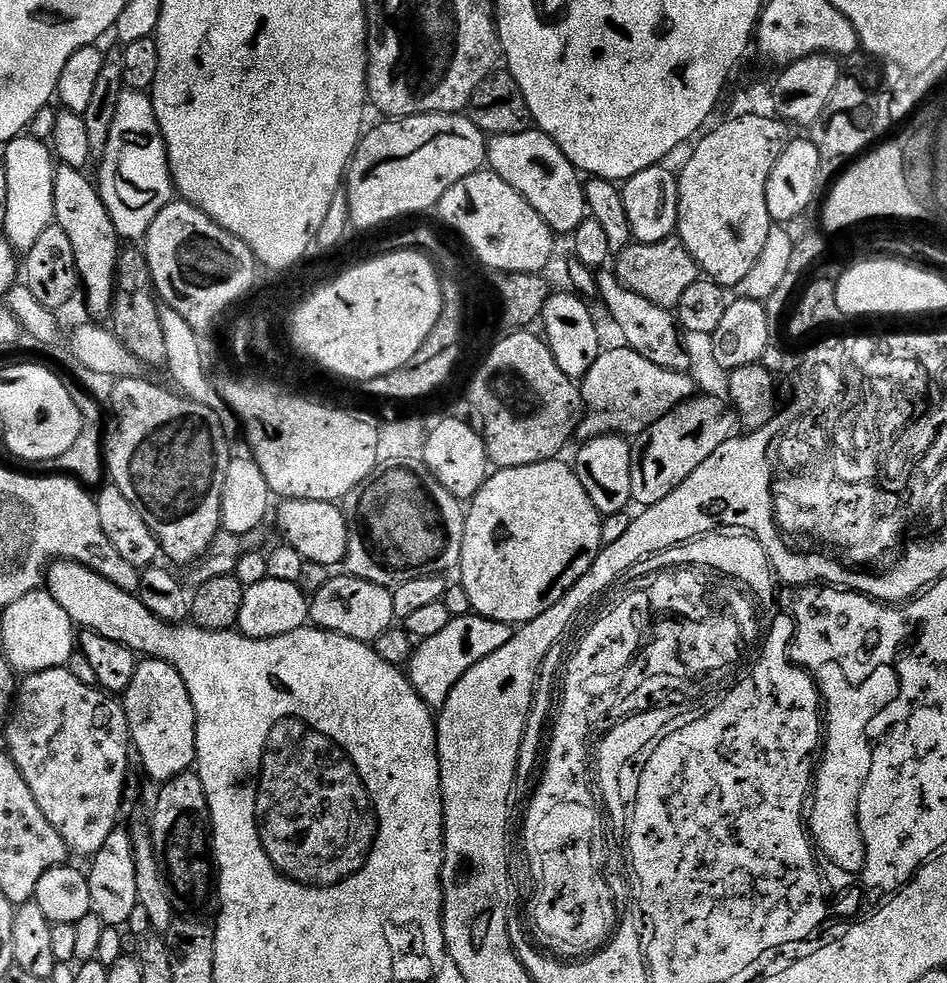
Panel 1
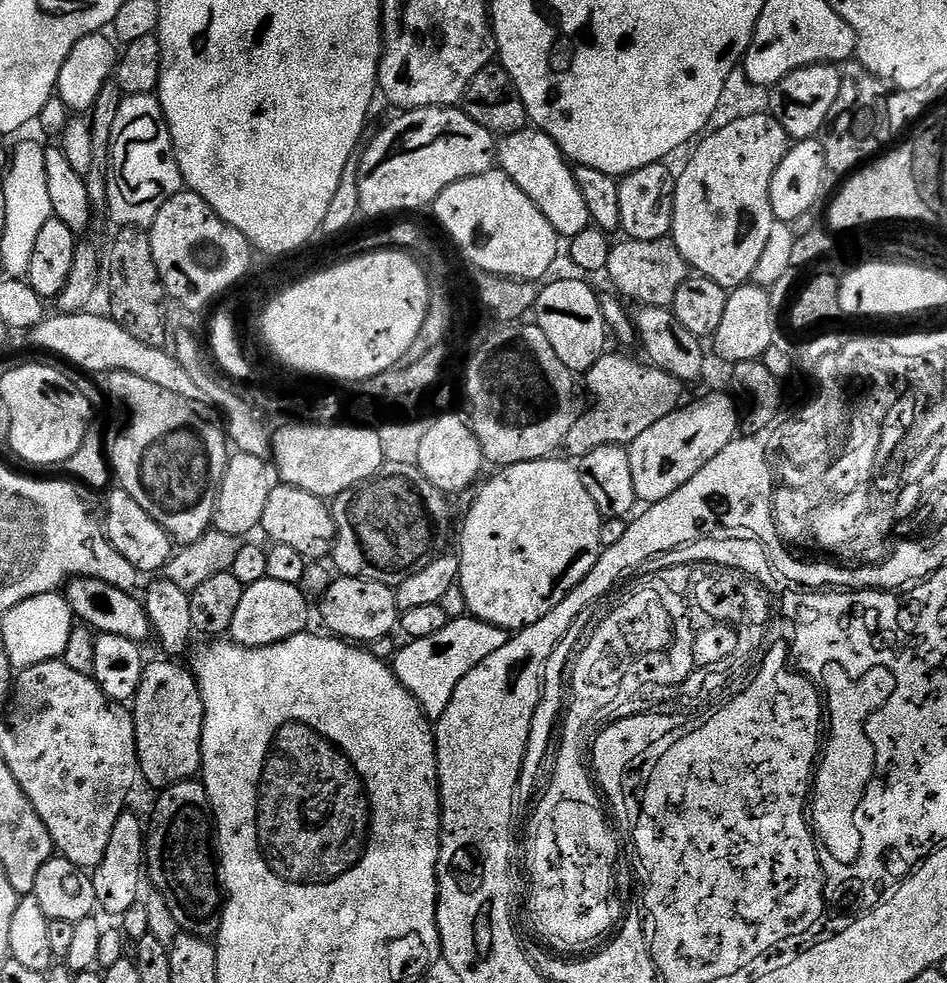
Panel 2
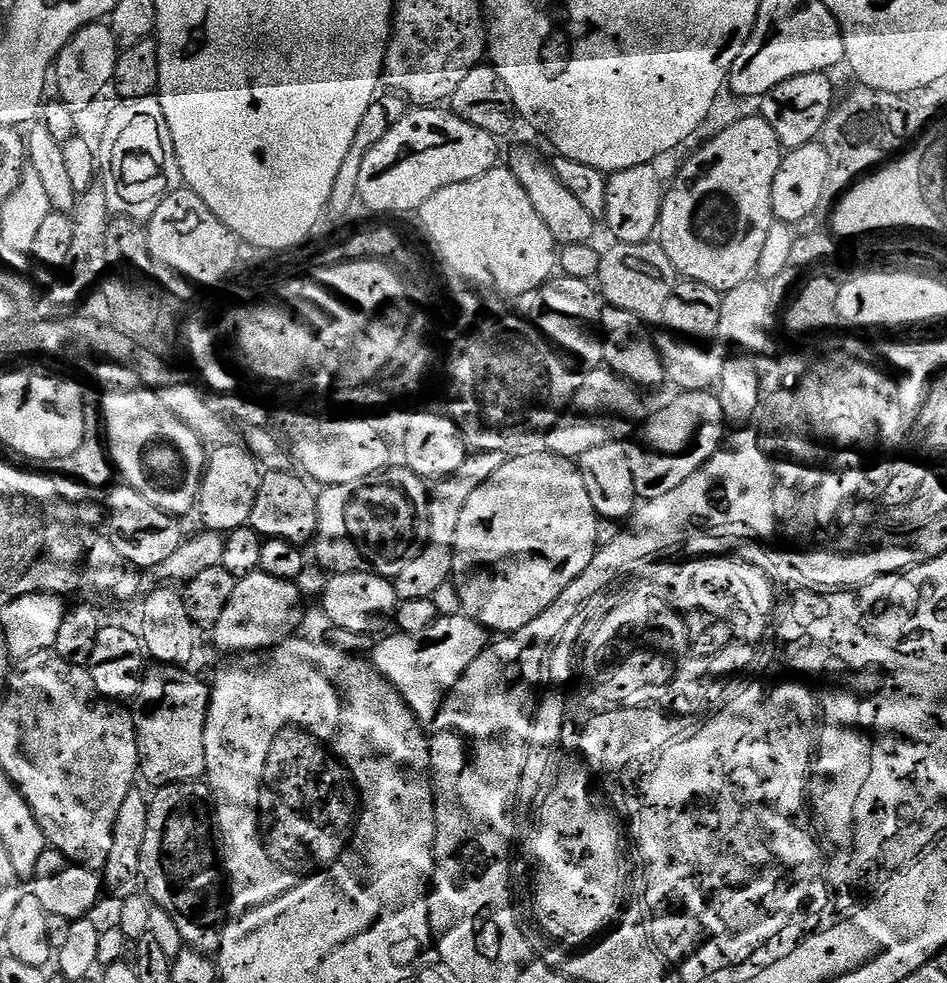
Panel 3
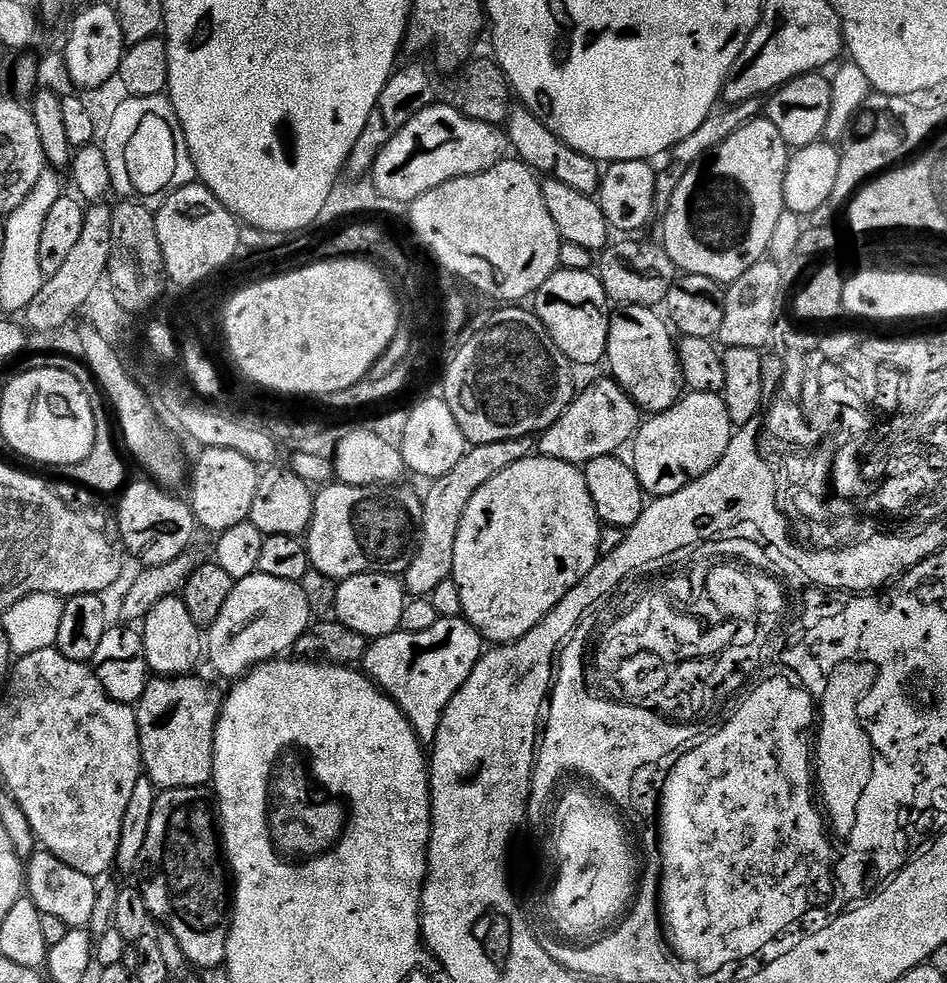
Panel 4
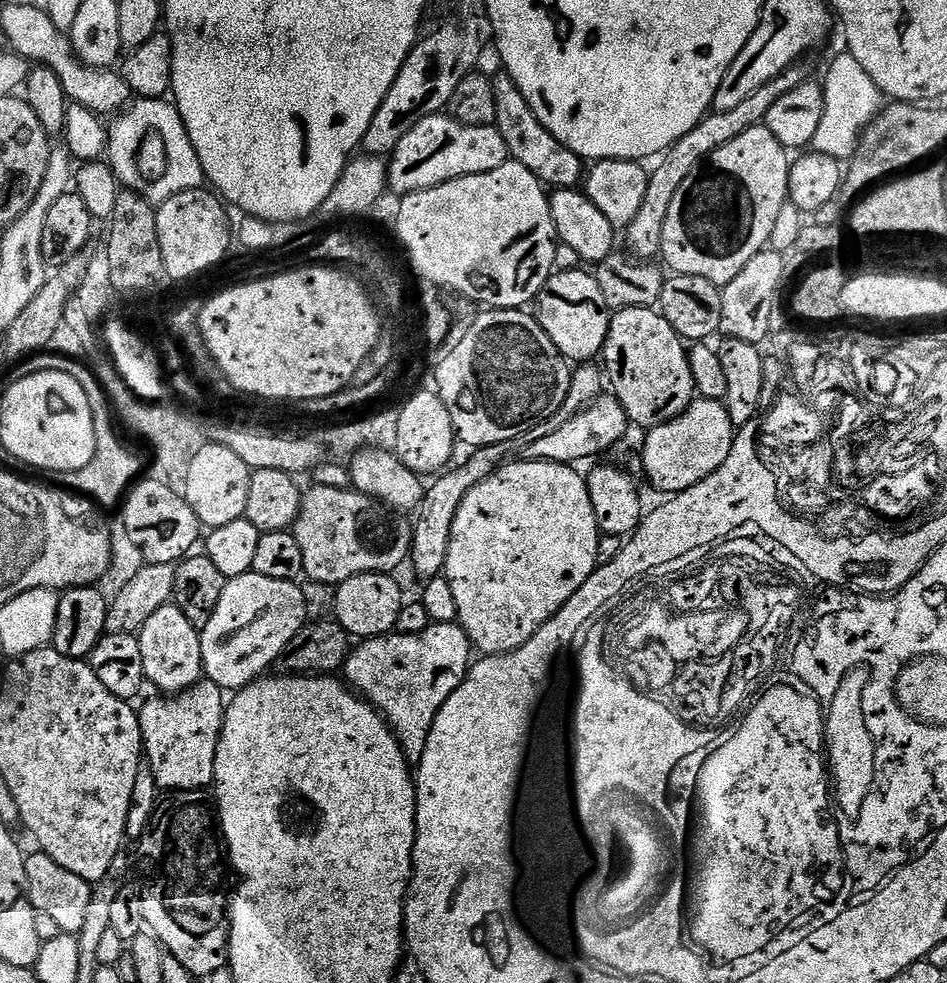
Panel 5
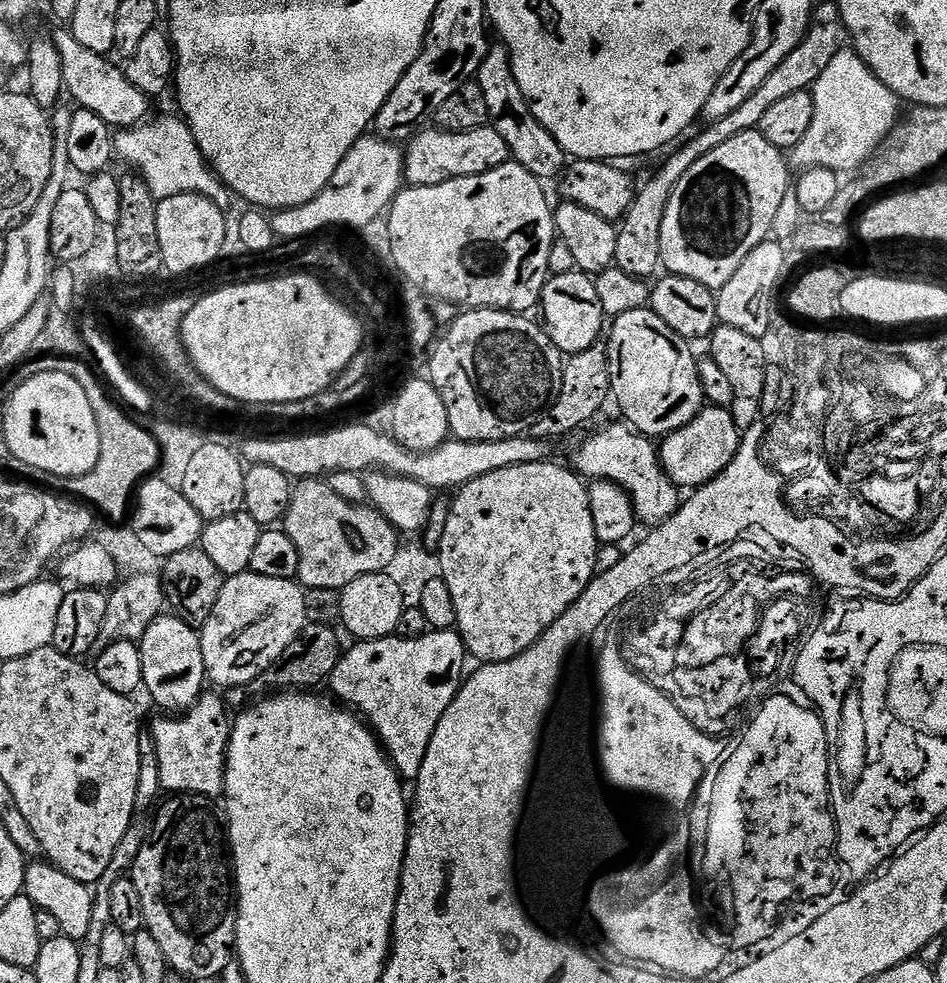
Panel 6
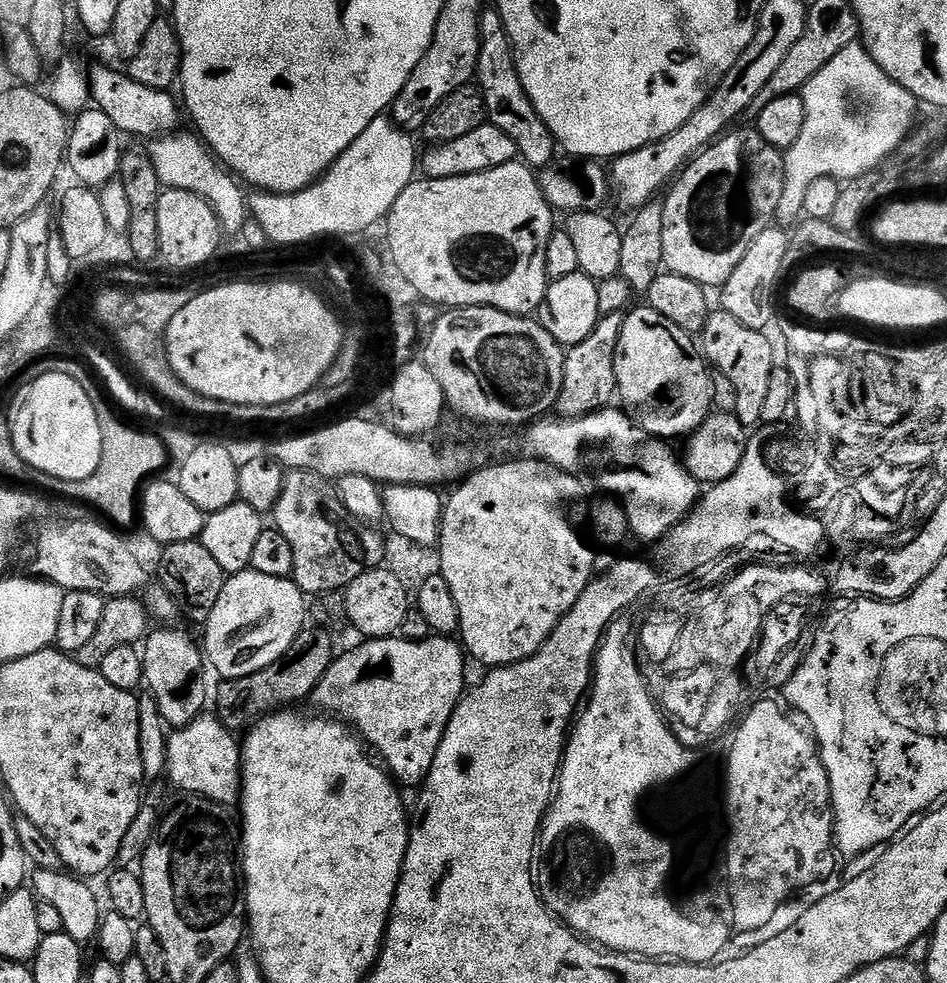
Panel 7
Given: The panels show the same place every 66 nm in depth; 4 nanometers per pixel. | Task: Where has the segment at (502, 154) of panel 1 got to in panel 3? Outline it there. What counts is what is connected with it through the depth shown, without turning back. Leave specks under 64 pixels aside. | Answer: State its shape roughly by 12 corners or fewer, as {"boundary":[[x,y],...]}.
{"boundary":[[532,148],[510,167],[561,245],[586,244],[597,217]]}

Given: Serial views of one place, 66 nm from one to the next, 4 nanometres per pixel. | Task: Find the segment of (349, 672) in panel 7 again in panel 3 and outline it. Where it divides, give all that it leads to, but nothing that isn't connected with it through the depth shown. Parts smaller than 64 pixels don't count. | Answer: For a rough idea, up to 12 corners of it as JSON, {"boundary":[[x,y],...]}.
{"boundary":[[463,614],[377,643],[372,667],[421,724],[490,633]]}

